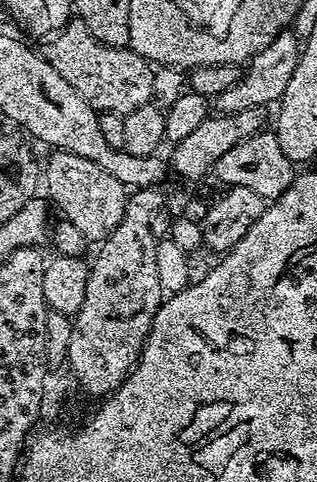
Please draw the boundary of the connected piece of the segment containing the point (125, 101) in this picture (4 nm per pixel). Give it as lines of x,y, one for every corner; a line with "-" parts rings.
79,18
69,19
68,27
45,44
48,44
42,48
45,59
99,114
129,116
137,108
145,107
151,101
148,99
156,92
153,65
141,58
131,47
110,48
98,42
98,38
90,34
84,21

